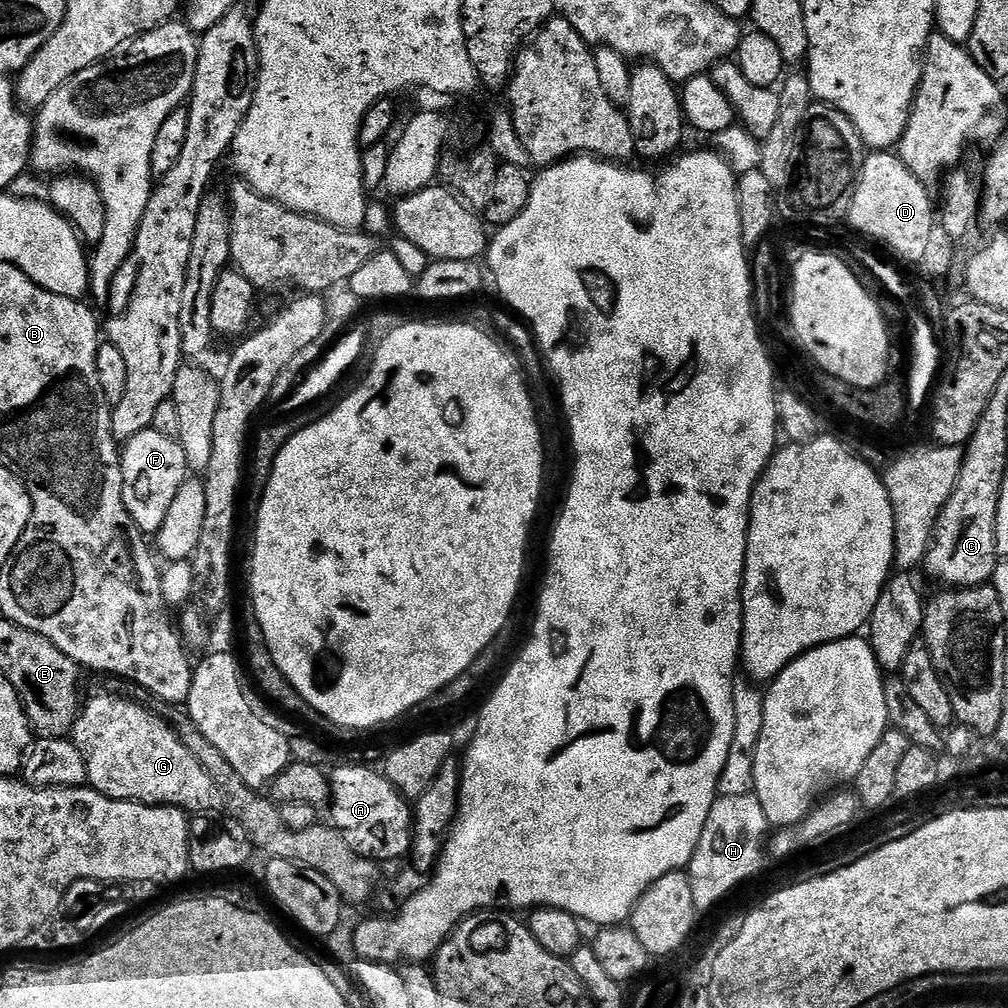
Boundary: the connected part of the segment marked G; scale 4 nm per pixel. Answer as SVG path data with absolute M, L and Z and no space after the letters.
M96 692L89 700L87 697L83 701L80 716L76 719L76 724L72 728L70 739L73 744L78 746L82 758L86 762L88 784L95 788L97 792L101 792L103 796L109 796L115 800L132 800L135 804L152 804L155 808L180 808L189 814L204 814L200 812L212 812L215 808L223 809L225 807L224 795L220 787L214 782L214 778L210 778L210 774L206 774L206 770L200 765L198 758L194 758L194 754L177 736L175 727L161 713L160 716L156 712L151 712L148 708L143 708L140 704L135 704L132 700L127 700L124 696L119 696L116 692Z

